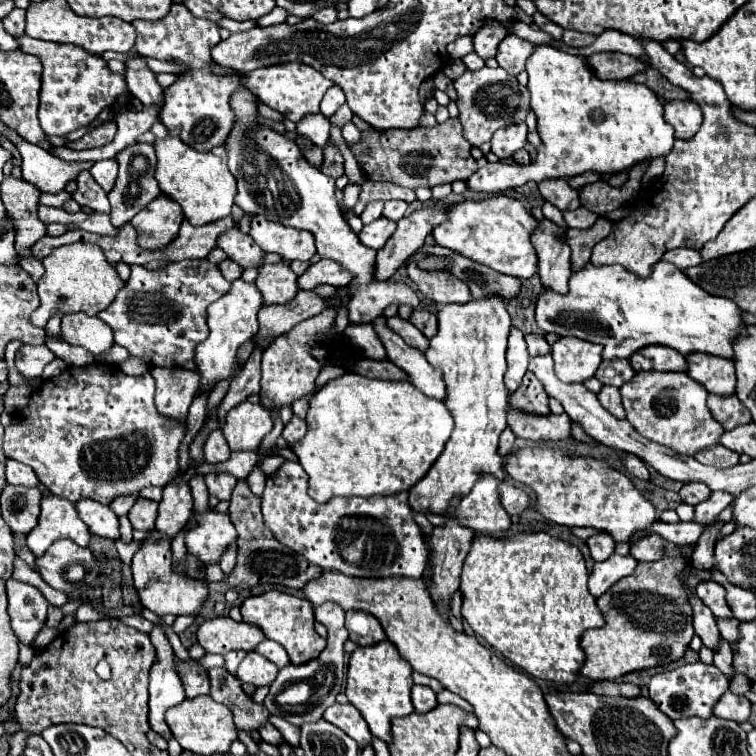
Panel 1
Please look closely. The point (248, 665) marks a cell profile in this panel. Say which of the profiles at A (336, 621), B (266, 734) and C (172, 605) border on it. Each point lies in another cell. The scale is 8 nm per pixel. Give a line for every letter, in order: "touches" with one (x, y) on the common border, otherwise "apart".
A: touches (275, 678)
B: apart
C: apart

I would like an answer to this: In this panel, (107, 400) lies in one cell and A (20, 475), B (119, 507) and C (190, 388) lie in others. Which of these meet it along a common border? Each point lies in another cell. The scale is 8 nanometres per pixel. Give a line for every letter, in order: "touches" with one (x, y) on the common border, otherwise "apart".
A: touches (28, 466)
B: touches (123, 495)
C: touches (156, 405)

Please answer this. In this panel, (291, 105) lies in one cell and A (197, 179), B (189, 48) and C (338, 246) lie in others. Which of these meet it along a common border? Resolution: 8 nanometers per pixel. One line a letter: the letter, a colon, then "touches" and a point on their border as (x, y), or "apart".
A: apart
B: touches (241, 80)
C: touches (252, 93)

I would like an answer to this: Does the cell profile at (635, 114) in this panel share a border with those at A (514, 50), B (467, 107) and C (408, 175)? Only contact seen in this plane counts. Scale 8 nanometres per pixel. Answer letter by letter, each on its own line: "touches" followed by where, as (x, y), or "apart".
A: touches (528, 57)
B: touches (529, 97)
C: touches (472, 174)

